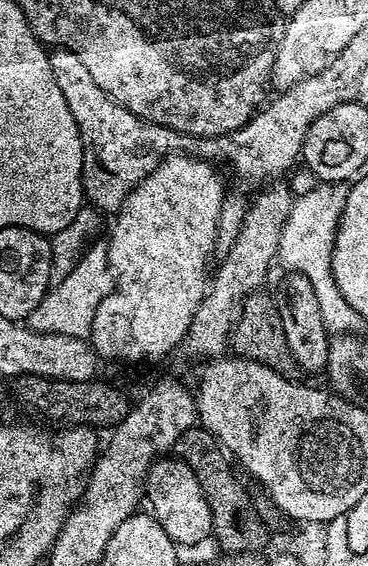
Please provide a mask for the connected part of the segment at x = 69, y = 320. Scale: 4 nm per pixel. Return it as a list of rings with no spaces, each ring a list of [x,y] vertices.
[[[87,248],[76,267],[57,282],[46,298],[25,317],[25,324],[41,333],[55,333],[69,337],[89,338],[96,309],[110,292],[114,290],[114,273],[110,269],[110,254],[105,248]]]

